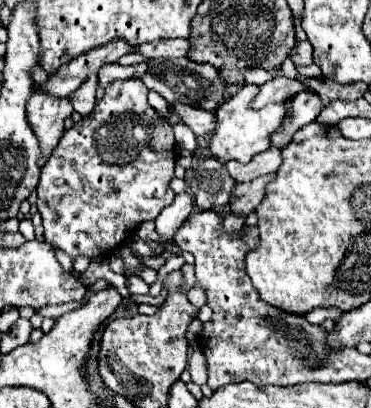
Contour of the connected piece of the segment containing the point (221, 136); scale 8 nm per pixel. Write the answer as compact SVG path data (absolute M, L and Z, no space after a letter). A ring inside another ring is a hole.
M244 86L238 94L234 94L230 100L226 100L218 110L216 110L216 128L212 130L212 136L208 140L208 150L214 158L220 162L228 160L238 160L238 162L250 162L252 156L264 152L270 148L270 136L280 128L282 118L286 114L284 104L268 104L262 110L252 110L250 102L256 96L258 86Z

